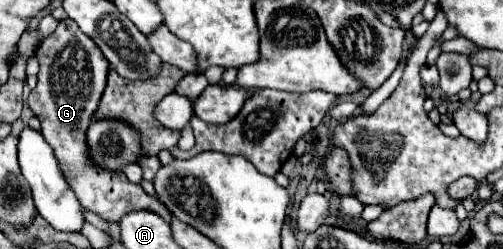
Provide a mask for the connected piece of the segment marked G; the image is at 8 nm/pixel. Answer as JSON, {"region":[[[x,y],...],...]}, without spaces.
{"region":[[[64,19],[58,23],[56,31],[40,45],[38,61],[38,85],[28,97],[28,107],[40,119],[42,135],[52,145],[60,169],[68,169],[68,183],[78,201],[106,221],[120,221],[134,209],[150,209],[170,221],[172,215],[168,209],[164,209],[164,203],[146,195],[146,191],[140,185],[130,183],[124,173],[96,169],[88,161],[86,129],[98,107],[108,75],[108,61],[104,61],[104,55],[100,49],[96,49],[96,43],[88,35],[80,33],[80,27],[72,19]]]}

